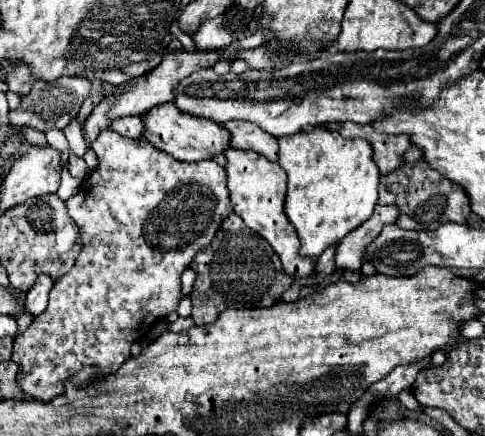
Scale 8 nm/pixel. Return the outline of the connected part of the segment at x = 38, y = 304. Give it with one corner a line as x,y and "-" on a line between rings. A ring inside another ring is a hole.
41,275
35,283
35,287
31,287
31,291
27,293
27,299
25,299
25,311
31,315
31,317
39,317
45,307
47,307
47,297
49,297
49,291
53,287
53,281
47,279
47,275

